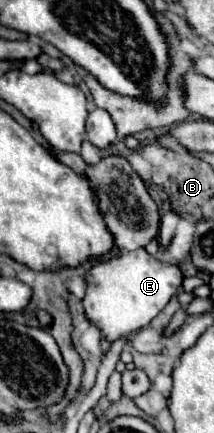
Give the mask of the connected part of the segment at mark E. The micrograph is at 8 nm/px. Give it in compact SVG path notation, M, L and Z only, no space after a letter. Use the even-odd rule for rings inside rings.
M142 247L118 253L108 261L98 261L86 275L86 295L82 299L86 319L102 331L102 337L108 343L112 343L118 337L148 327L148 323L176 295L182 279L184 277L176 265L158 261Z

